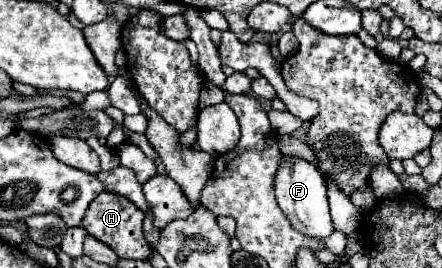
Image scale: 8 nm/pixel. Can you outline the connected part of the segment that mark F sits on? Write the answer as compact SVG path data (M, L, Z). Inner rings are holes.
M286 155L282 165L278 167L274 187L276 187L276 201L296 231L314 239L326 239L334 233L334 223L326 197L326 179L322 177L322 173L318 173L318 169L312 163L300 157Z

